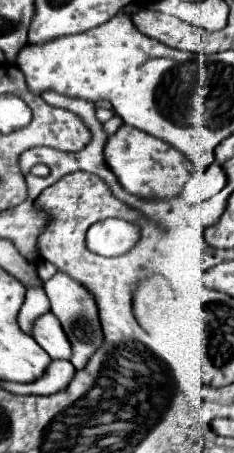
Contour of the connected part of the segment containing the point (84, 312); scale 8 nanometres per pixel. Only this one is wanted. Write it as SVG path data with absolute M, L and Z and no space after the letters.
M54 274L46 286L44 292L50 300L50 310L52 314L60 320L62 330L66 332L66 336L70 338L70 346L72 346L72 356L70 362L76 370L82 370L88 362L88 358L98 350L98 346L102 344L102 330L100 330L100 322L98 322L98 312L96 312L96 304L94 298L88 294L88 290L84 290L84 286L80 286L78 282L74 282L68 274Z

